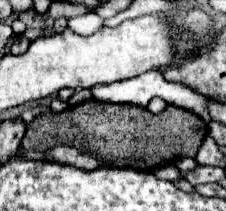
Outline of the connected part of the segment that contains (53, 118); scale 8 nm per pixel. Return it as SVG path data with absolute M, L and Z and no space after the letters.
M95 98L77 106L69 106L63 112L39 114L23 136L23 150L49 150L55 146L75 146L103 158L105 166L135 168L151 172L161 164L169 164L181 156L195 158L203 138L207 136L207 124L193 112L167 106L161 114L151 114L147 108L131 104L107 104Z

